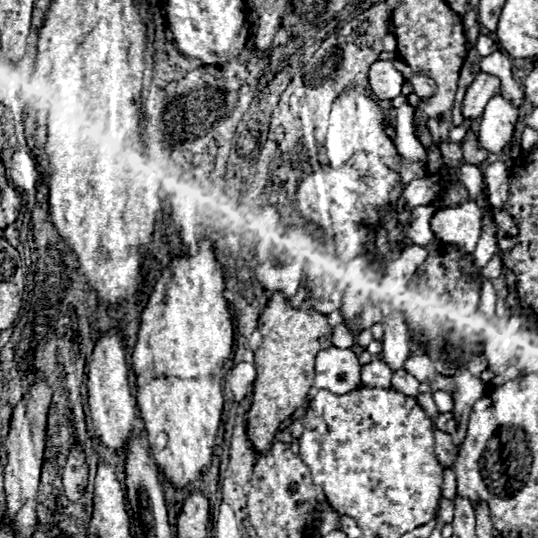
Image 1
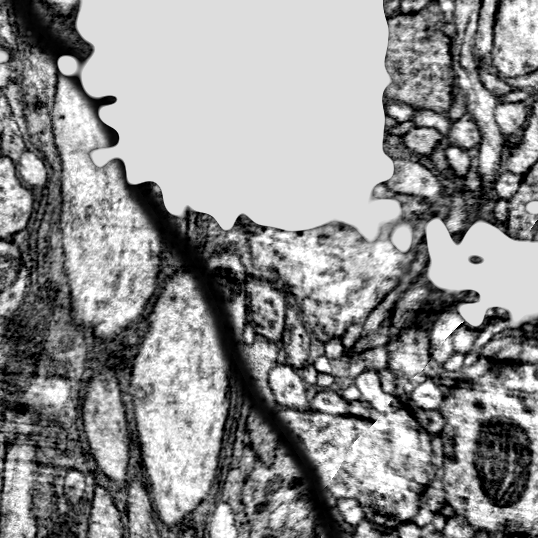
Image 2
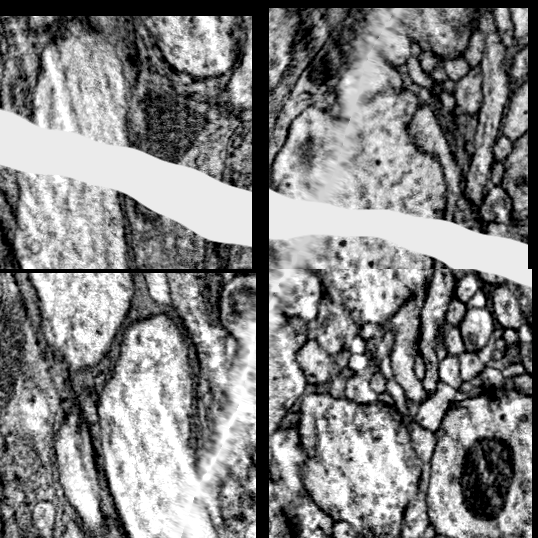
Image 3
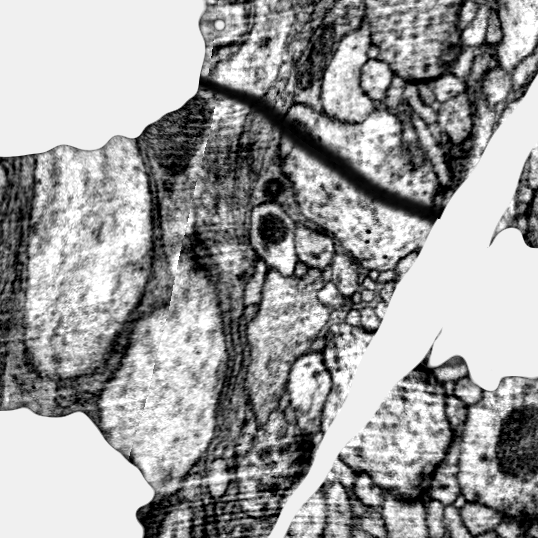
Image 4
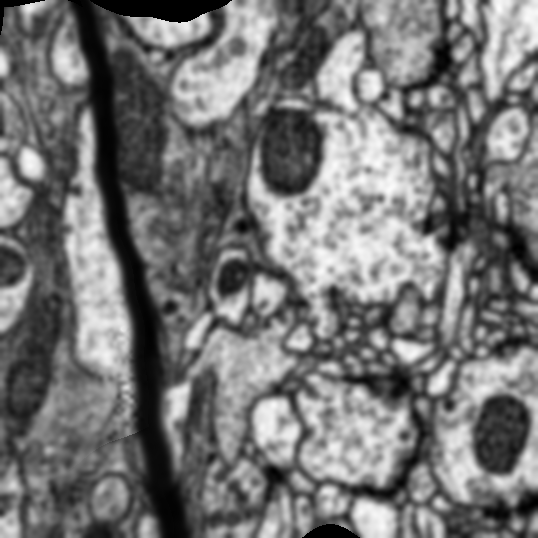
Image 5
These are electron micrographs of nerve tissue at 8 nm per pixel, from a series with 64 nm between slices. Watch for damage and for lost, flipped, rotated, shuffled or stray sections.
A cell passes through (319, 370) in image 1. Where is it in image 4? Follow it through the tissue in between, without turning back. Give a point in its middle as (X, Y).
(330, 297)

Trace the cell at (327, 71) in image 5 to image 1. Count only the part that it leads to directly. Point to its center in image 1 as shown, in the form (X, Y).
(356, 124)

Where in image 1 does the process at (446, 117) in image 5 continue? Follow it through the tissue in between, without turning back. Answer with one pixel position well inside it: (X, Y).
(486, 86)

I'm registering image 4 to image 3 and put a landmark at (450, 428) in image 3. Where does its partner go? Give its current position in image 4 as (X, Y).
(486, 400)

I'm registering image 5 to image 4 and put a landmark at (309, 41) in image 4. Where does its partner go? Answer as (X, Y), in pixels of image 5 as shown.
(295, 48)

